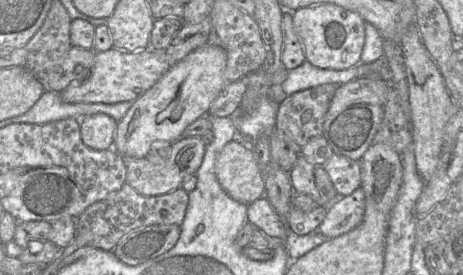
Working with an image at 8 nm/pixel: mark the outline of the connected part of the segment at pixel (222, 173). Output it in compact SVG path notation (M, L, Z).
M231 140L225 144L219 153L215 163L215 173L222 189L235 201L250 205L265 195L264 169L259 166L254 151L235 140Z

